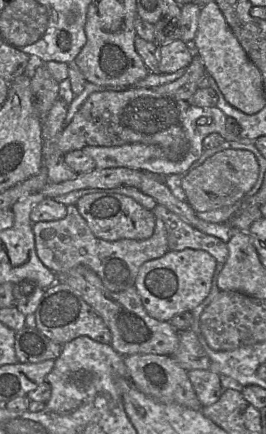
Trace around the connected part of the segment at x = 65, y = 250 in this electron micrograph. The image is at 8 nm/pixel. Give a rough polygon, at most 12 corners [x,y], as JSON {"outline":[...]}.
{"outline":[[76,205],[32,226],[56,275],[83,265],[107,289],[135,285],[143,263],[169,251],[155,217],[148,239],[106,241]]}

